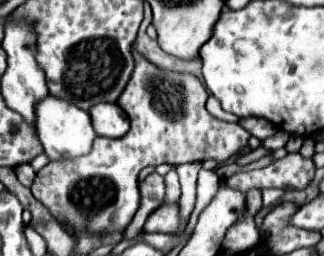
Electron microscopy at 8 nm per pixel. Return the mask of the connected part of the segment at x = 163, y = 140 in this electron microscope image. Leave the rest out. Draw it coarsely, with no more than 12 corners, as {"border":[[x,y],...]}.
{"border":[[135,48],[131,118],[51,160],[33,196],[61,224],[129,226],[145,166],[235,158],[251,136],[205,110],[197,76]]}

